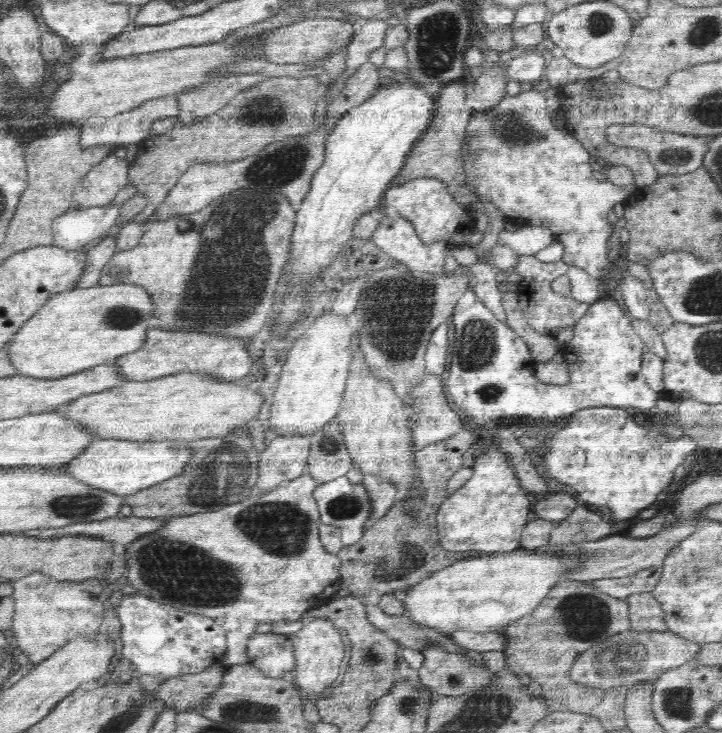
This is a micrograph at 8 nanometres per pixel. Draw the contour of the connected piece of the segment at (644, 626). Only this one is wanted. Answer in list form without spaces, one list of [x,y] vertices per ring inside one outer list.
[[[650,593],[628,596],[626,602],[629,605],[629,618],[634,631],[665,629],[664,611]]]

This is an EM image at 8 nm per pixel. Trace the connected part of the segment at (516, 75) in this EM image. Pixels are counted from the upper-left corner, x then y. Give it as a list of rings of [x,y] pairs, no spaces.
[[[525,50],[515,58],[507,58],[506,73],[510,80],[517,80],[525,87],[532,87],[542,76],[546,64],[546,50]]]

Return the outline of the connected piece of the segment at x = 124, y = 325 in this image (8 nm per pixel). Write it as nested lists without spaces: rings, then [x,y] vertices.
[[[100,284],[90,288],[76,287],[52,295],[7,342],[7,355],[17,374],[36,379],[58,379],[88,370],[108,359],[136,352],[146,340],[148,329],[160,329],[161,321],[153,316],[151,296],[135,284]]]

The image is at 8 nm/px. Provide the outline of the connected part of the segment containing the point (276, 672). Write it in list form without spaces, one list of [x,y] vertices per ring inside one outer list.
[[[254,632],[248,642],[250,663],[258,667],[264,676],[291,678],[296,666],[292,637],[292,634]]]

